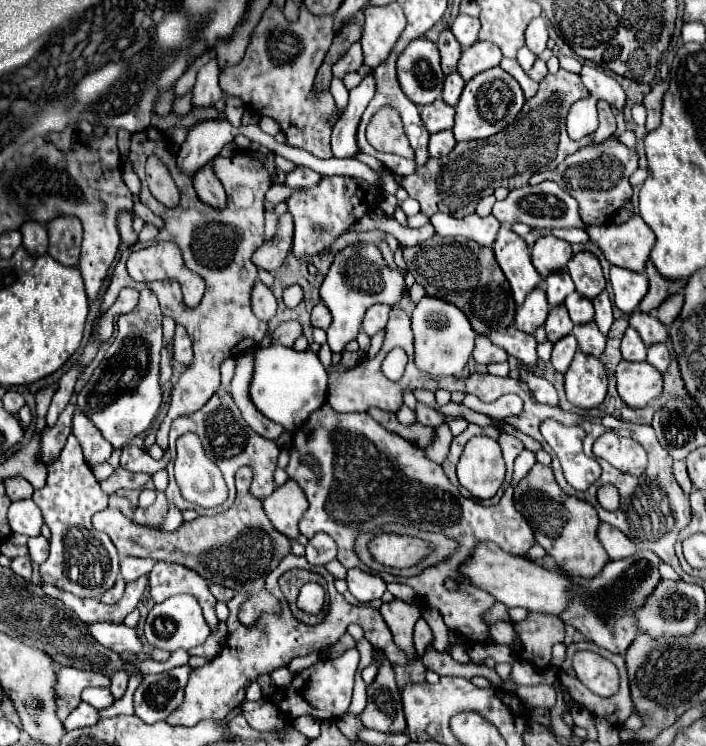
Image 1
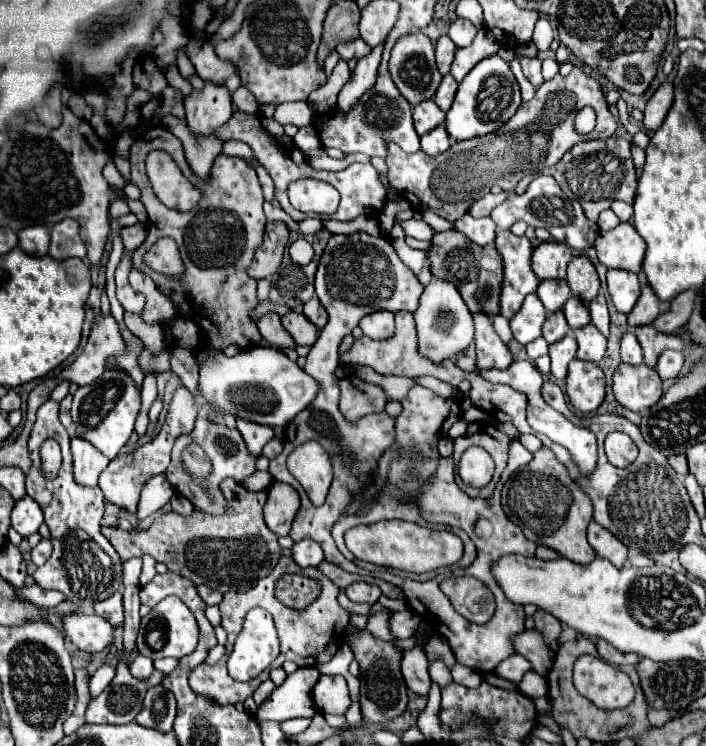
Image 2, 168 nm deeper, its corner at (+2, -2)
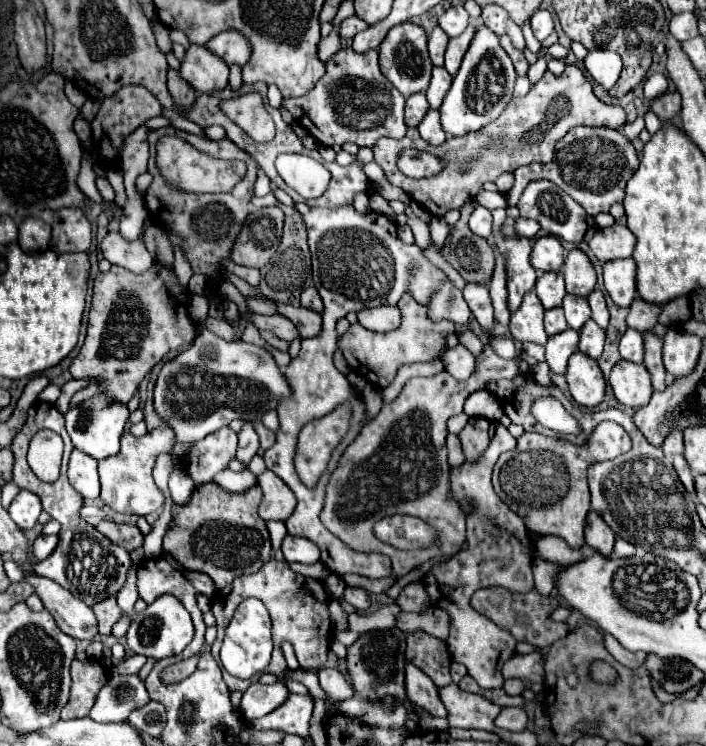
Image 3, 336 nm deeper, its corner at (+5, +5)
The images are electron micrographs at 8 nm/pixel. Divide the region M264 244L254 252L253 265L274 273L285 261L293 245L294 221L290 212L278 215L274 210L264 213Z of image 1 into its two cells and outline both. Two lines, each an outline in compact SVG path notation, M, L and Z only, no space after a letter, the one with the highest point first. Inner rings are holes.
M266 210L264 213L264 243L267 243L273 236L275 236L279 217L280 216L274 210Z
M290 212L280 215L277 232L270 241L264 243L252 256L253 265L274 273L285 261L293 245L294 221Z

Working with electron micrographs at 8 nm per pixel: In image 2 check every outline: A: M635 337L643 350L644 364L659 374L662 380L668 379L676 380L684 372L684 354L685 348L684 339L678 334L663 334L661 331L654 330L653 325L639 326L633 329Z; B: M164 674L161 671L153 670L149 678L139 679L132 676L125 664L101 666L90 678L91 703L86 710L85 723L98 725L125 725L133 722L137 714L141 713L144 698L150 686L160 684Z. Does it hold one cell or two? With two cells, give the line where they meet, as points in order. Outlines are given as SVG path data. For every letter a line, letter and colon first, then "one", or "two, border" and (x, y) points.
A: two, border (681, 351), (667, 348), (658, 357), (654, 369)
B: two, border (116, 667), (115, 673), (108, 684), (92, 698)

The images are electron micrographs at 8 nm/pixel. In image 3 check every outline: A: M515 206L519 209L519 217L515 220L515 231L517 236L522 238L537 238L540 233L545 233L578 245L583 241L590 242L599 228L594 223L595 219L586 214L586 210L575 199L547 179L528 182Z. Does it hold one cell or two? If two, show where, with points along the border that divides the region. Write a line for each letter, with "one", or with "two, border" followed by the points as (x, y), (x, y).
A: two, border (519, 216), (532, 218), (542, 232)

